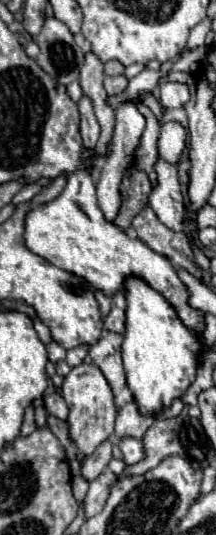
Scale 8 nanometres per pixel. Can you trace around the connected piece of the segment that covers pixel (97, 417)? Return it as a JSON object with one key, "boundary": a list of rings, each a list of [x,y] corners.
{"boundary":[[[80,363],[80,365],[72,367],[72,371],[64,377],[62,395],[64,395],[64,399],[70,407],[70,415],[68,415],[70,437],[76,441],[78,449],[84,455],[92,455],[94,449],[102,441],[110,439],[112,433],[114,433],[116,407],[114,407],[112,389],[110,389],[106,377],[102,375],[102,371],[98,367],[94,367],[92,363]]]}

